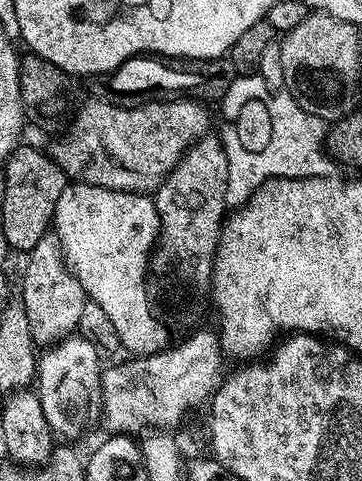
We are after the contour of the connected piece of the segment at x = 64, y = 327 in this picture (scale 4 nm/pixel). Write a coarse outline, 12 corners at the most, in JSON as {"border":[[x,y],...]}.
{"border":[[57,237],[29,251],[20,301],[46,348],[79,329],[88,301]]}

